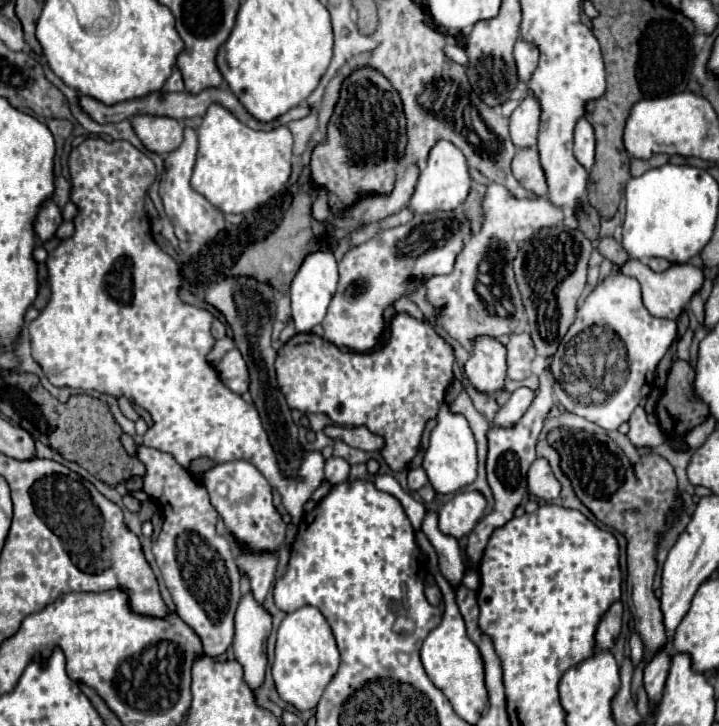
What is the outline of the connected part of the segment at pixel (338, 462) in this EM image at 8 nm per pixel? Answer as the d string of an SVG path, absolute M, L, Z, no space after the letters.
M331 456L325 462L325 480L329 484L341 484L349 478L349 464L343 458L335 458Z

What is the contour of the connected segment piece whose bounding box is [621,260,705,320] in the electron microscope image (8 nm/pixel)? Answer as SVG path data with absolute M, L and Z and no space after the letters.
M629 260L623 268L621 268L623 274L627 276L633 276L639 280L641 284L641 292L643 292L643 304L645 308L657 316L657 318L669 318L669 320L677 320L679 314L687 308L687 304L691 302L693 294L701 292L701 286L703 286L703 268L695 268L691 264L685 264L685 266L677 266L673 264L669 270L657 274L653 270L649 270L647 264L639 262L639 260Z

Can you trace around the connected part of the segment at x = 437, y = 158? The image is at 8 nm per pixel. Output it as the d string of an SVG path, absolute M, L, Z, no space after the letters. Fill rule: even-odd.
M441 140L441 142L437 142L437 146L433 146L429 160L427 160L427 168L423 168L421 174L419 174L415 192L407 202L407 210L411 210L413 214L455 210L467 198L469 186L471 186L471 178L469 178L469 172L467 172L465 156L451 142Z

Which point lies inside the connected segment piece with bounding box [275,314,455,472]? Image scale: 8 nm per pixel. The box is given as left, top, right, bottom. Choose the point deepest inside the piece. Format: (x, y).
(394, 390)

